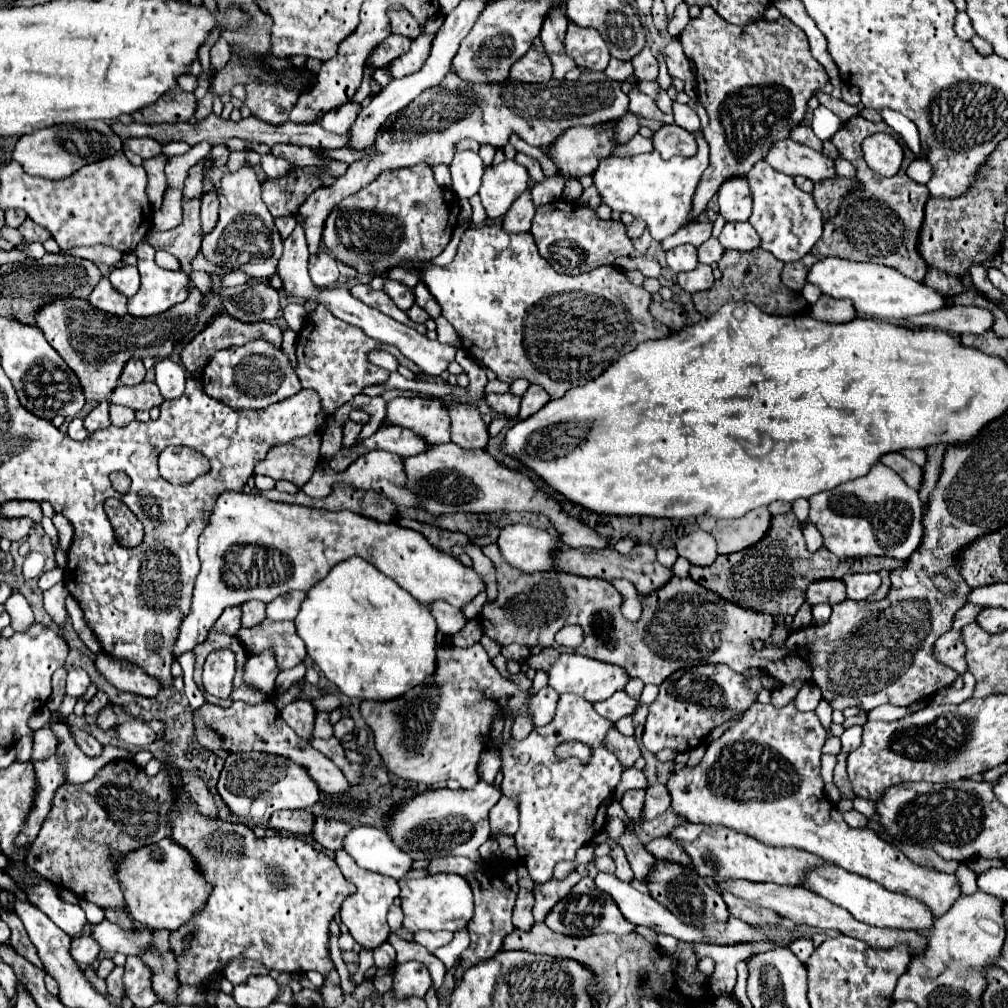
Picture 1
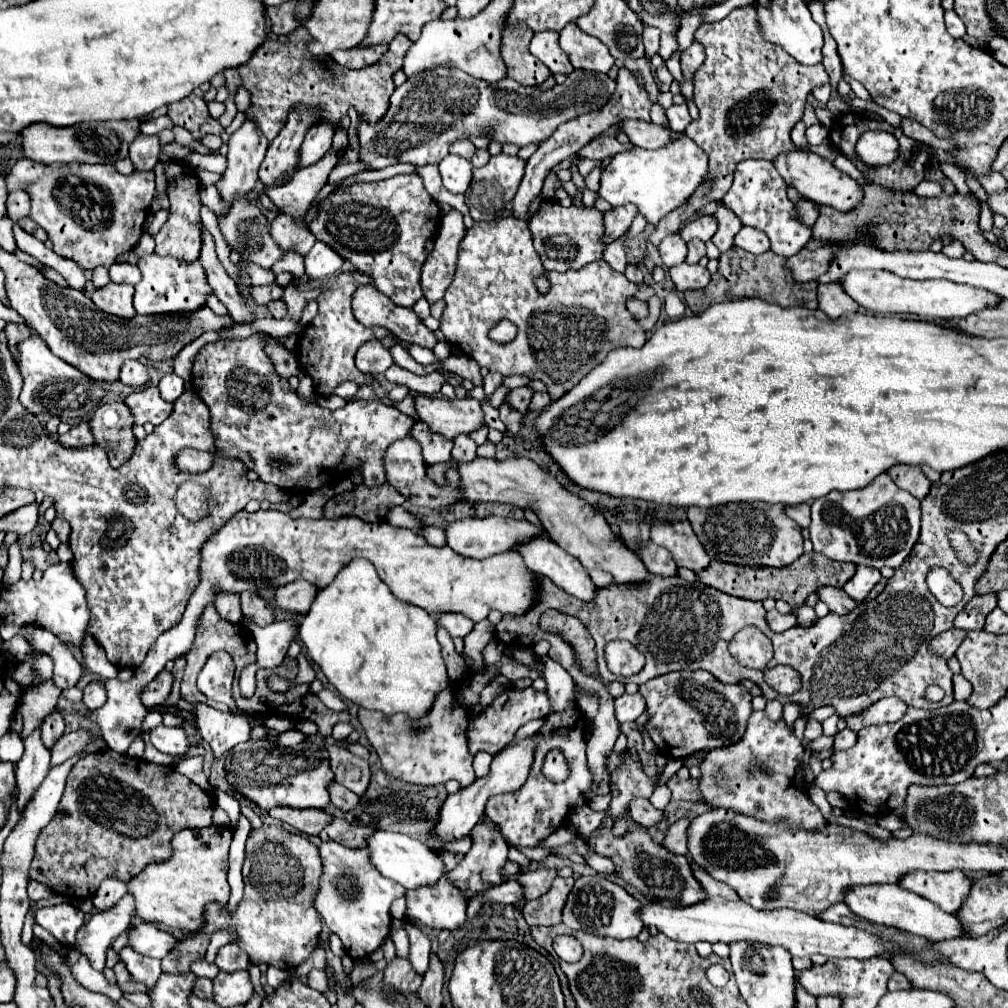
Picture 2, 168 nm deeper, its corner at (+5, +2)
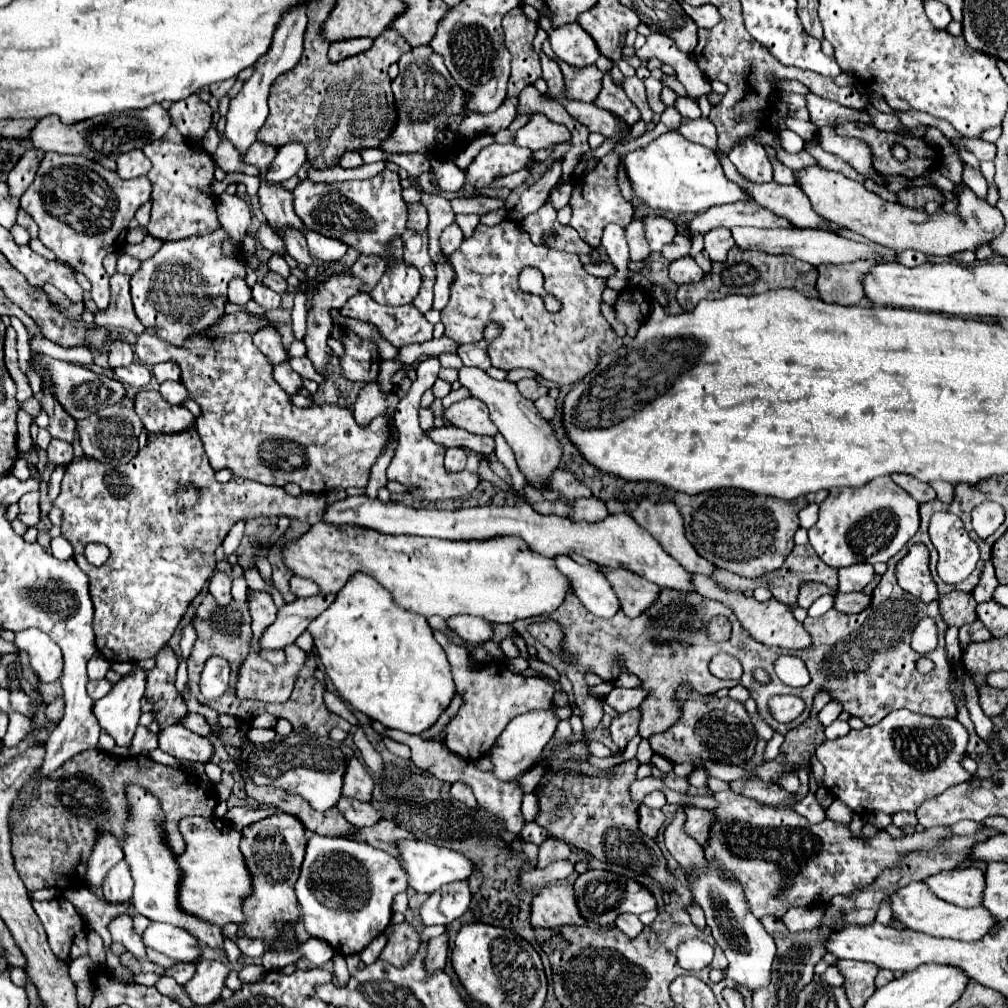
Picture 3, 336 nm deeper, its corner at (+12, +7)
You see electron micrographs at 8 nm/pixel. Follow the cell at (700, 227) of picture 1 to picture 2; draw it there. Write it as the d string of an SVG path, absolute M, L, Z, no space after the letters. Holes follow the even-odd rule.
M699 216L695 220L691 220L689 224L685 224L681 230L679 230L679 236L689 242L693 238L699 238L703 242L707 242L717 230L717 222L713 216Z

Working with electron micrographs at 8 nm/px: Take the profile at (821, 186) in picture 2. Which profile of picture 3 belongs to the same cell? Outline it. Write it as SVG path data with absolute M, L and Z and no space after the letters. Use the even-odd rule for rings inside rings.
M812 165L796 173L800 181L800 189L808 195L812 209L838 225L844 225L850 231L864 235L866 239L886 245L896 251L922 251L926 255L936 257L952 257L962 251L976 251L980 245L994 241L1000 231L1004 229L1002 213L992 207L988 201L982 201L970 189L960 193L960 203L956 213L934 213L928 215L926 211L910 209L900 203L888 203L876 193L870 193L862 183L844 177L838 171L824 169L820 165Z

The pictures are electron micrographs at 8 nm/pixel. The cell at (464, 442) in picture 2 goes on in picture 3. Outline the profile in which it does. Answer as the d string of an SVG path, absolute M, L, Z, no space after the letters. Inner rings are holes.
M452 447L452 449L446 449L446 457L444 457L444 467L450 471L450 473L456 473L456 471L462 471L466 467L466 451L464 449L458 449L458 447Z

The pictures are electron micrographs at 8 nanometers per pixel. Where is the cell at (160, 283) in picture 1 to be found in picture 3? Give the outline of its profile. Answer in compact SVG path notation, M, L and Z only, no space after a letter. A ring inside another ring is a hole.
M220 227L220 229L216 229L212 235L198 235L198 237L188 237L188 239L178 239L178 241L168 241L168 243L164 243L162 249L160 249L158 253L154 253L150 259L146 259L146 261L140 265L140 269L132 275L130 287L132 287L134 311L136 311L138 319L142 321L142 325L144 325L146 329L152 327L152 331L156 331L156 337L162 337L164 341L168 341L168 343L172 343L172 345L178 345L178 347L186 345L186 341L188 341L190 337L208 337L208 339L212 339L212 335L208 335L208 327L212 327L212 323L220 323L220 315L226 315L224 305L228 303L228 295L226 295L228 283L230 283L234 277L246 277L246 265L244 265L242 257L240 257L240 255L224 255L224 253L222 253L222 243L224 243L224 241L230 241L238 251L242 249L242 243L230 239L230 235Z

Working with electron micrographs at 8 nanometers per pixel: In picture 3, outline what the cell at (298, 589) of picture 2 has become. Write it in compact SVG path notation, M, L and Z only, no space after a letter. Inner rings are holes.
M292 577L290 589L292 589L292 593L296 597L312 597L312 595L318 595L320 593L320 587L316 587L314 581L304 579L304 577Z

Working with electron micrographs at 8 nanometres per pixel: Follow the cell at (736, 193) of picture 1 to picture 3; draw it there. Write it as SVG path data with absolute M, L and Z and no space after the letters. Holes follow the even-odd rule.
M712 229L704 235L704 251L710 261L724 263L726 253L734 245L734 239L728 229Z

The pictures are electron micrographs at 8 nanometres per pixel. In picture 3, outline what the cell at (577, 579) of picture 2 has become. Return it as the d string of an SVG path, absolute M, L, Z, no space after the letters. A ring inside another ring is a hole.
M568 555L554 557L556 567L572 581L572 589L576 597L584 603L584 607L602 617L610 619L620 609L620 601L596 565L578 565Z

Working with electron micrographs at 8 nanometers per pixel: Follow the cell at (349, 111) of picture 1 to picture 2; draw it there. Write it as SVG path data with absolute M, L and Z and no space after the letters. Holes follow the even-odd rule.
M315 124L309 128L307 136L305 136L305 142L301 146L301 160L299 160L299 166L311 166L315 164L329 148L331 148L331 142L333 142L333 136L335 136L335 130L331 130L331 124Z

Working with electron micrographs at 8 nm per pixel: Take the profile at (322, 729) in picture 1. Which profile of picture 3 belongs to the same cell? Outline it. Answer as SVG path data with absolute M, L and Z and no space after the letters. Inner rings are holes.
M250 727L246 737L248 737L250 743L254 743L254 745L262 745L262 743L272 741L272 739L276 737L276 733L274 733L274 729L254 729L254 727Z

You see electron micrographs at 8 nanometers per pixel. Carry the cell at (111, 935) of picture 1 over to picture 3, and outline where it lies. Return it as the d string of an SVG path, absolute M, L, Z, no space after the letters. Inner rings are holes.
M152 923L142 935L142 939L146 947L164 953L170 959L186 961L186 963L188 961L196 963L204 949L204 945L200 945L194 935L190 935L180 927L172 927L168 923Z

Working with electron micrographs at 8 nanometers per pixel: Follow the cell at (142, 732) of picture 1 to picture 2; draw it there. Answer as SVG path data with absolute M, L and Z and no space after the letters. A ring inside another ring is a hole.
M157 726L149 732L151 744L165 754L171 756L185 756L189 748L189 740L181 728L167 728L167 726Z

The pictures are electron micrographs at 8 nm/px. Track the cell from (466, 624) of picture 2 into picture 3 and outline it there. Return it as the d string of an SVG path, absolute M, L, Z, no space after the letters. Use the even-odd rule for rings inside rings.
M456 615L456 617L450 617L446 621L446 625L458 637L462 637L464 641L474 643L474 645L486 643L494 635L494 629L492 629L490 621L486 621L482 617L474 617L474 615Z

